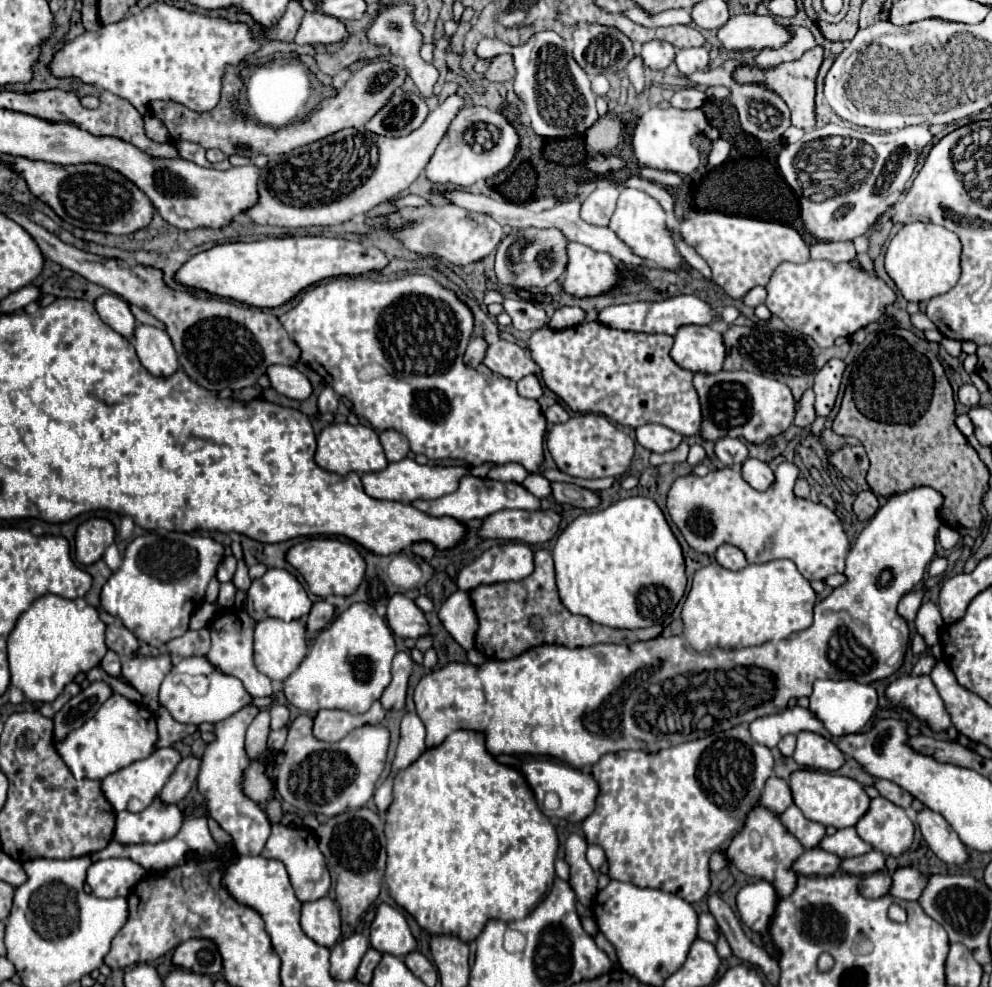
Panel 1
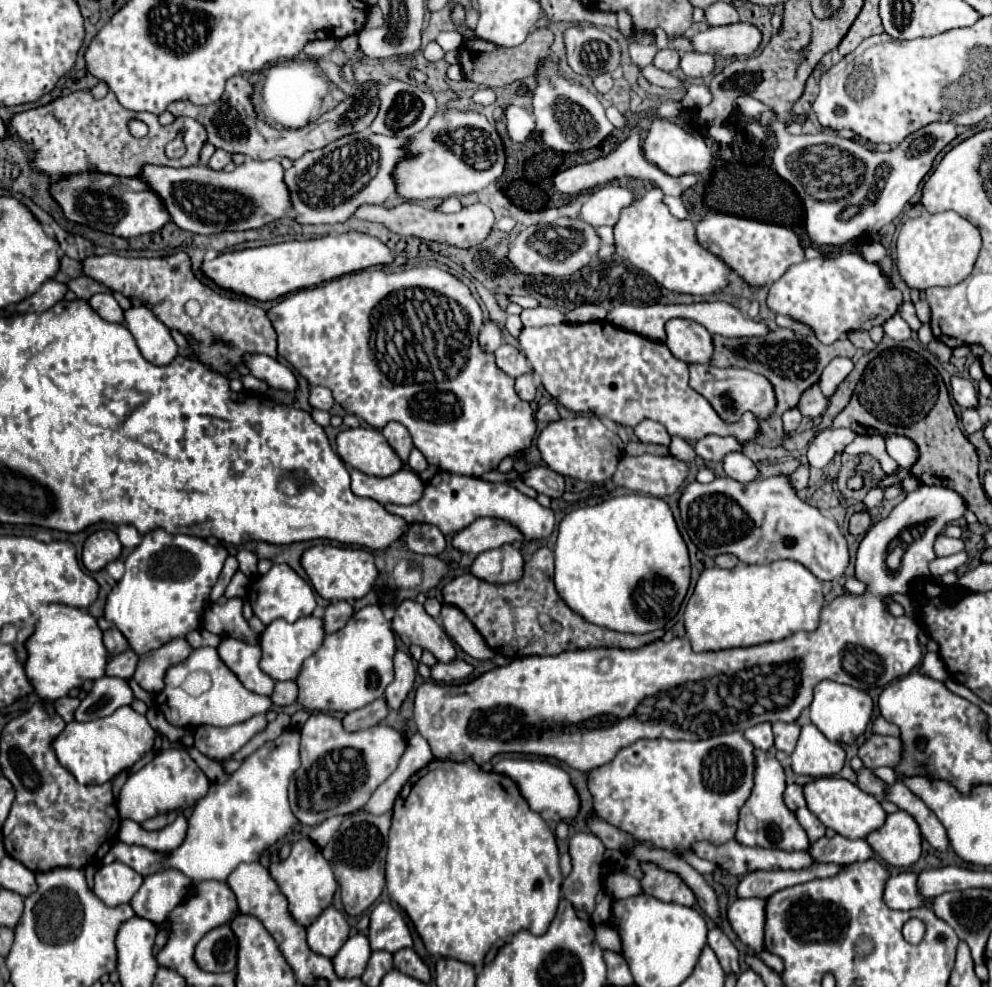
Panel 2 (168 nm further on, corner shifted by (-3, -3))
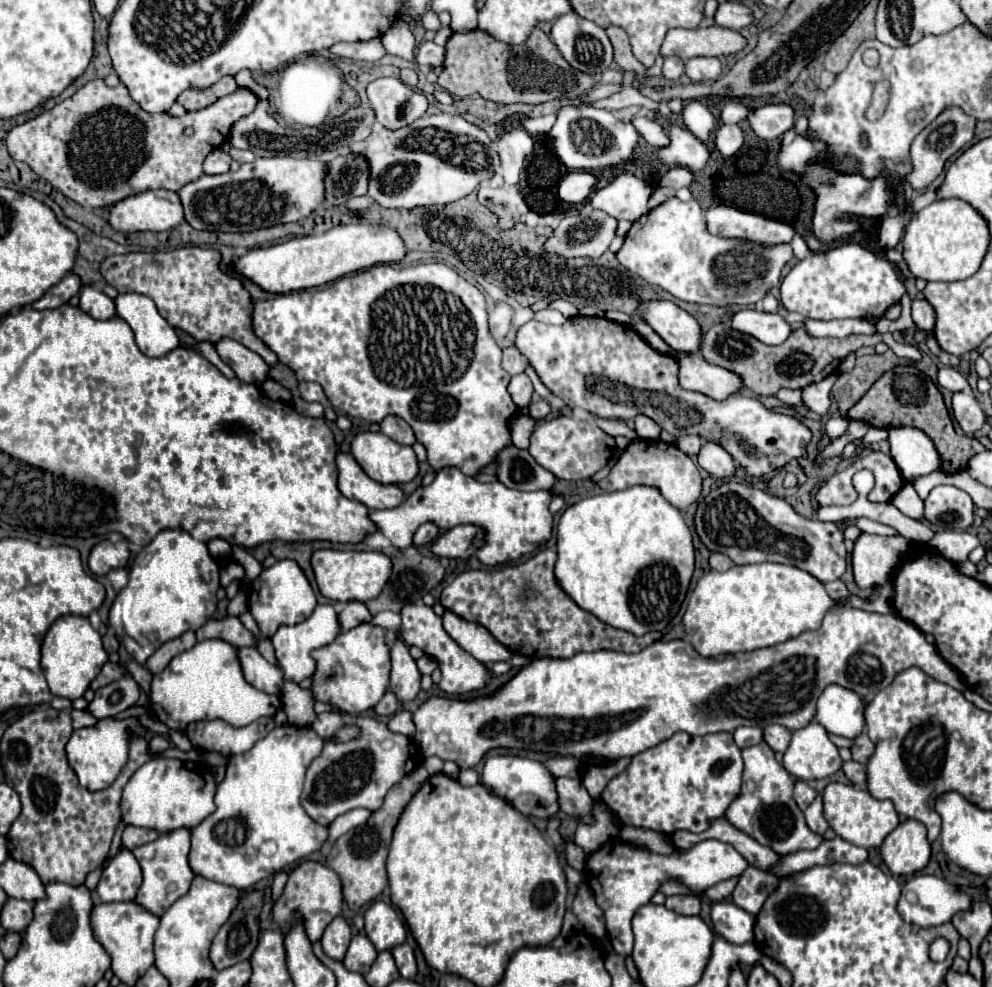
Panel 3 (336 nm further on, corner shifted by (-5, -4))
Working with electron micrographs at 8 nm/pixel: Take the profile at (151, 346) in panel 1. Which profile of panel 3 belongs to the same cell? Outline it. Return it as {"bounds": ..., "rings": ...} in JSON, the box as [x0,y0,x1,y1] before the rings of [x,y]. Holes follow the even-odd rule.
{"bounds":[114,292,180,356],"rings":[[[130,292],[114,298],[116,314],[130,324],[136,334],[136,344],[146,356],[164,356],[180,346],[174,328],[158,314],[148,296]]]}

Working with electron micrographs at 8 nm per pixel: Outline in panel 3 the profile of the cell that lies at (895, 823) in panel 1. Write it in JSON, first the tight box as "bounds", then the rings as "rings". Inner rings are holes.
{"bounds":[880,820,930,876],"rings":[[[904,820],[886,836],[880,852],[894,876],[908,876],[924,870],[930,860],[930,842],[926,840],[924,824]]]}

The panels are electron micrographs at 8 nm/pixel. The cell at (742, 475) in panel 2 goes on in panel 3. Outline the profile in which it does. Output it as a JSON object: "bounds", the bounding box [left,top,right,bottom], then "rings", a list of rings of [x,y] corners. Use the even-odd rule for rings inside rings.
{"bounds":[698,442,736,480],"rings":[[[704,442],[700,452],[698,452],[698,466],[704,468],[710,476],[720,478],[720,480],[728,480],[734,476],[736,464],[734,460],[730,460],[730,454],[714,442]]]}

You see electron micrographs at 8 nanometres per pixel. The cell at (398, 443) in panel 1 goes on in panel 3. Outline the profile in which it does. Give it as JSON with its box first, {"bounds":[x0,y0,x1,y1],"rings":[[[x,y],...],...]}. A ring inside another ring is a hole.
{"bounds":[380,416,416,446],"rings":[[[386,416],[386,418],[380,422],[380,432],[386,434],[388,438],[392,438],[392,440],[398,442],[398,444],[412,446],[412,444],[416,442],[410,424],[408,424],[406,420],[398,418],[398,416]]]}

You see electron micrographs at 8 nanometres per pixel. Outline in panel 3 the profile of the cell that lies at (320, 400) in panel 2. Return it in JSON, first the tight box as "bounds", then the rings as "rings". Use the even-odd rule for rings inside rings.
{"bounds":[298,382,324,402],"rings":[[[298,382],[298,394],[306,402],[322,402],[324,400],[322,386],[316,382]]]}

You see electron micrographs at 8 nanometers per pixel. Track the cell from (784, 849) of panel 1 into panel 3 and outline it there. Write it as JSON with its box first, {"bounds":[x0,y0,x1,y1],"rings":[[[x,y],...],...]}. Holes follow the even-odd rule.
{"bounds":[726,744,824,854],"rings":[[[754,744],[742,750],[744,772],[742,772],[742,788],[736,800],[726,810],[726,820],[738,830],[752,836],[756,842],[772,848],[776,854],[792,854],[798,850],[814,850],[824,840],[820,834],[812,832],[804,820],[804,812],[798,808],[792,796],[794,778],[784,770],[780,762],[774,758],[774,750],[766,744]]]}

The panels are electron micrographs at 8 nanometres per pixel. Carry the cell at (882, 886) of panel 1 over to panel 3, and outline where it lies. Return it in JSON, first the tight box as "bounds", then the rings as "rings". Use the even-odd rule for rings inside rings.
{"bounds":[898,874,974,928],"rings":[[[920,874],[920,876],[914,876],[912,880],[908,880],[904,884],[902,896],[900,896],[900,902],[898,902],[898,912],[910,924],[916,924],[920,928],[932,928],[932,926],[940,926],[940,924],[950,922],[952,916],[956,916],[958,912],[970,910],[972,902],[974,902],[972,896],[968,896],[966,892],[948,884],[946,880]]]}

